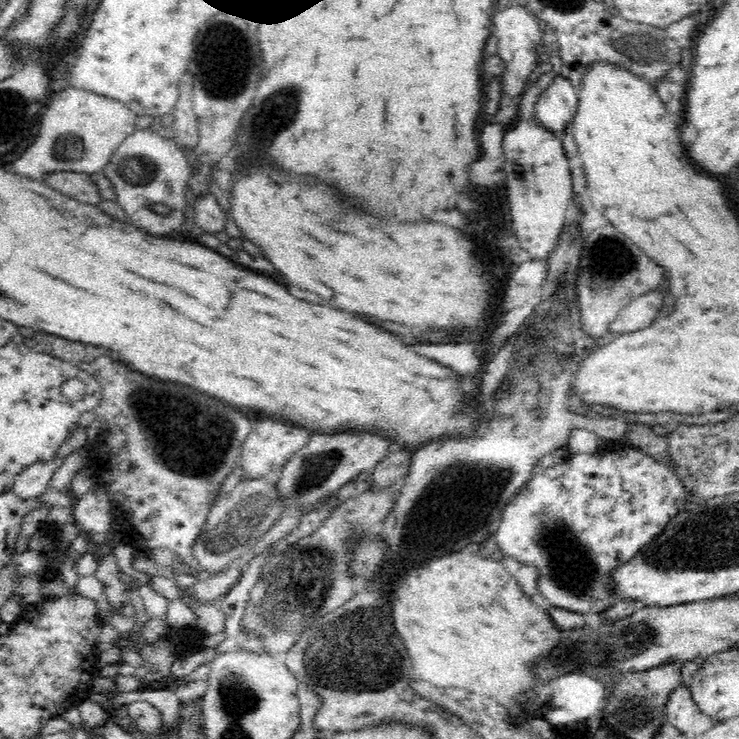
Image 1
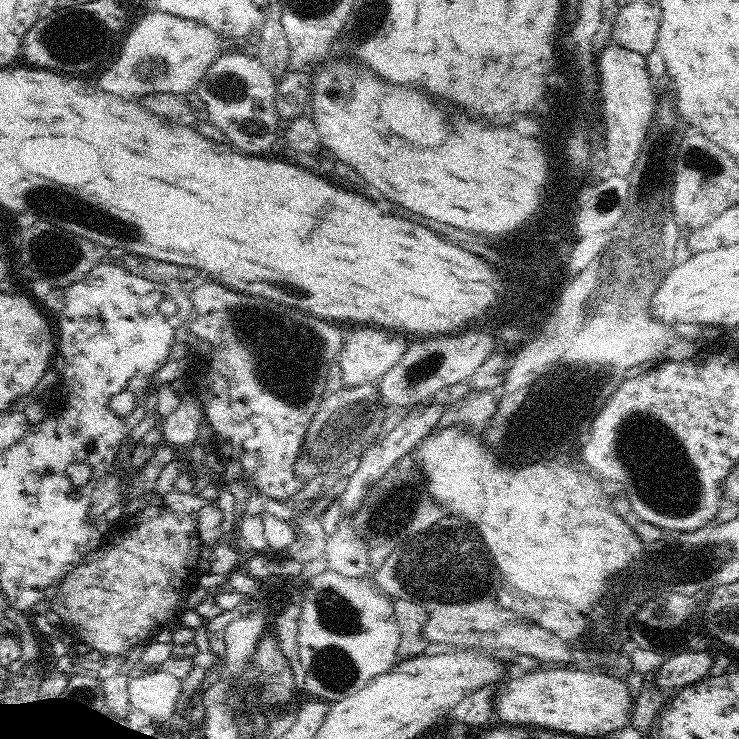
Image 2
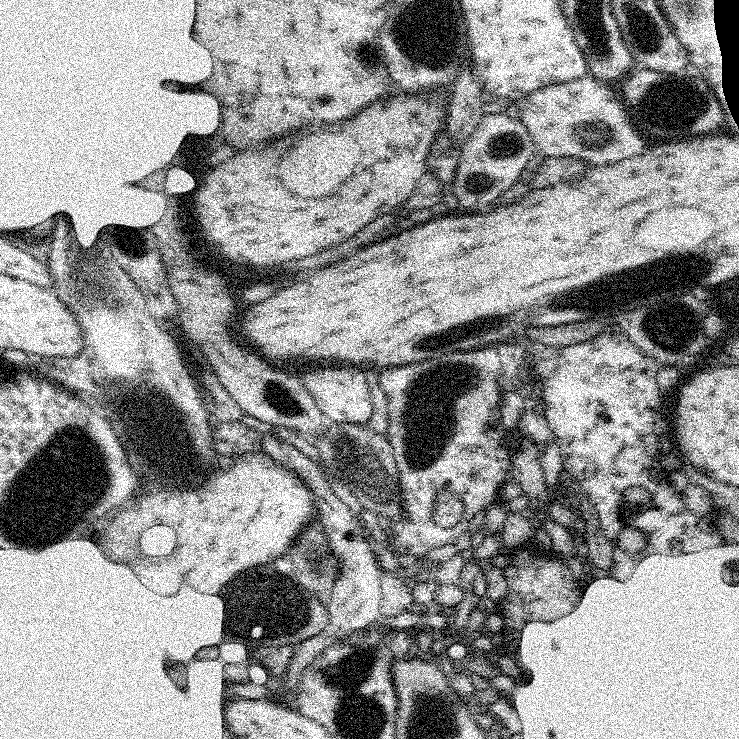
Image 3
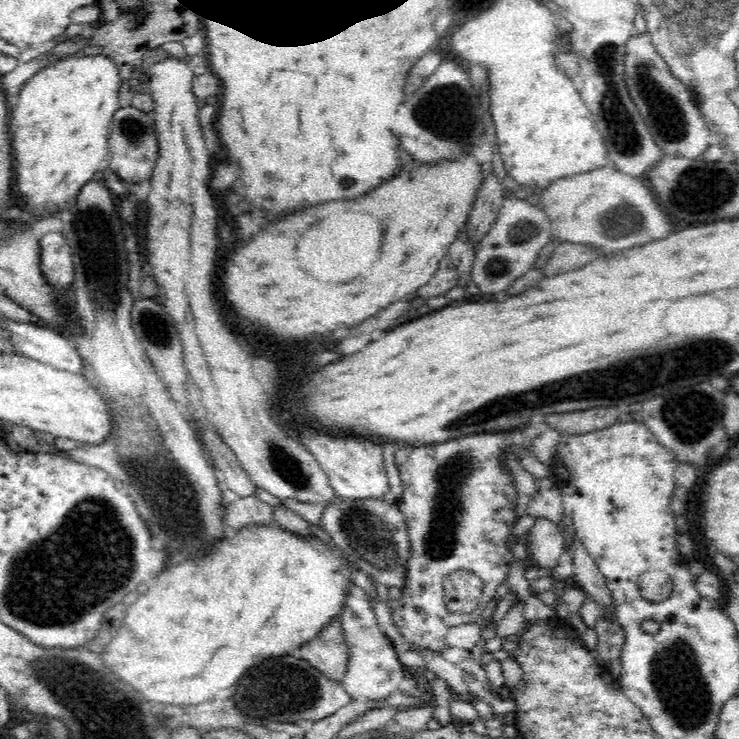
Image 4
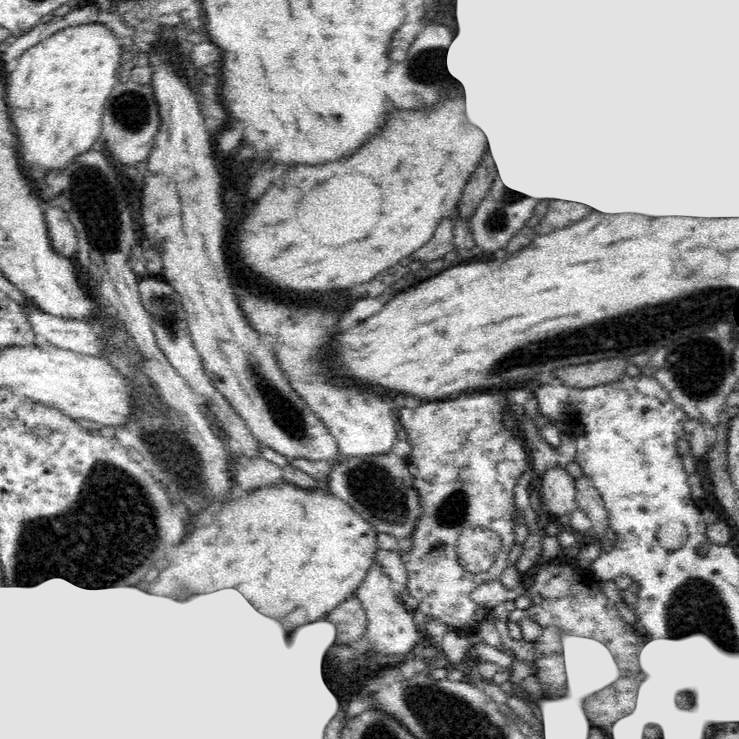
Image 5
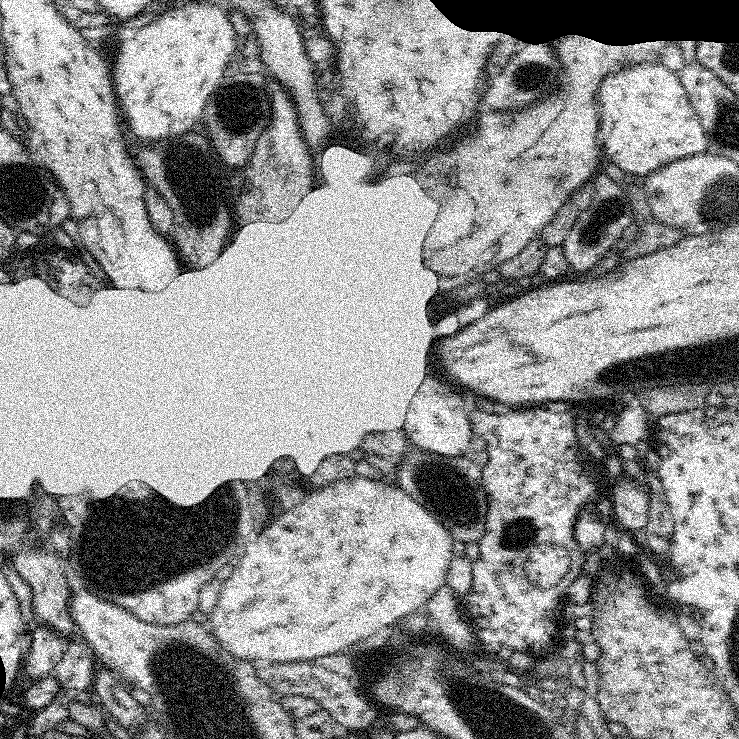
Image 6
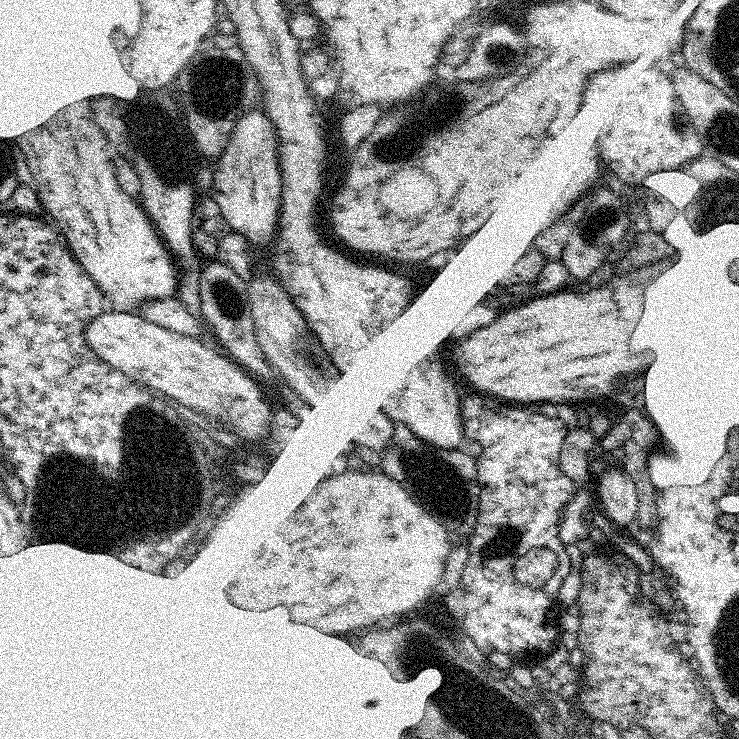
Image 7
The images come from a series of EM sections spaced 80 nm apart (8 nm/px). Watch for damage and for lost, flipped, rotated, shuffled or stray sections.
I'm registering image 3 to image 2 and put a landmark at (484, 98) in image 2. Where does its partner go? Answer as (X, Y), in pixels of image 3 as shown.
(254, 138)

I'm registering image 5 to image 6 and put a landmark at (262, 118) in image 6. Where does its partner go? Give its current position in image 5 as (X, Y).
(158, 125)

